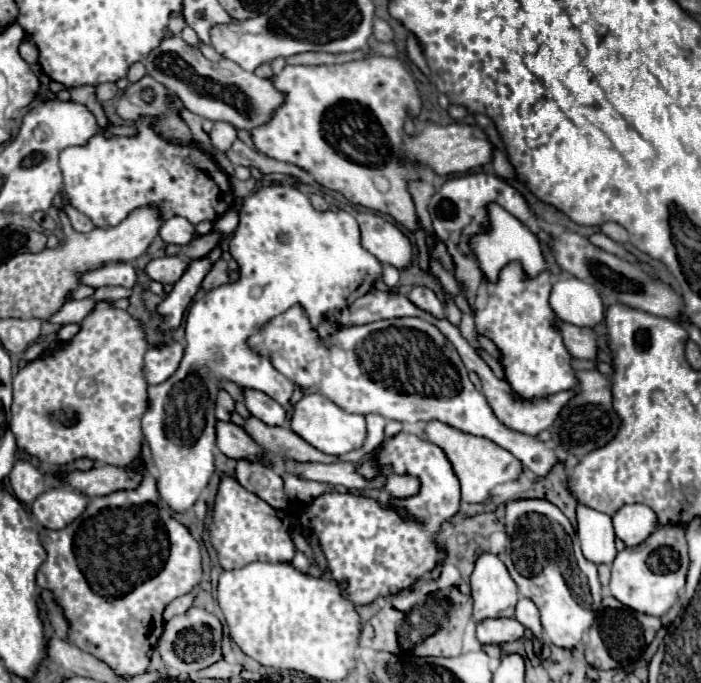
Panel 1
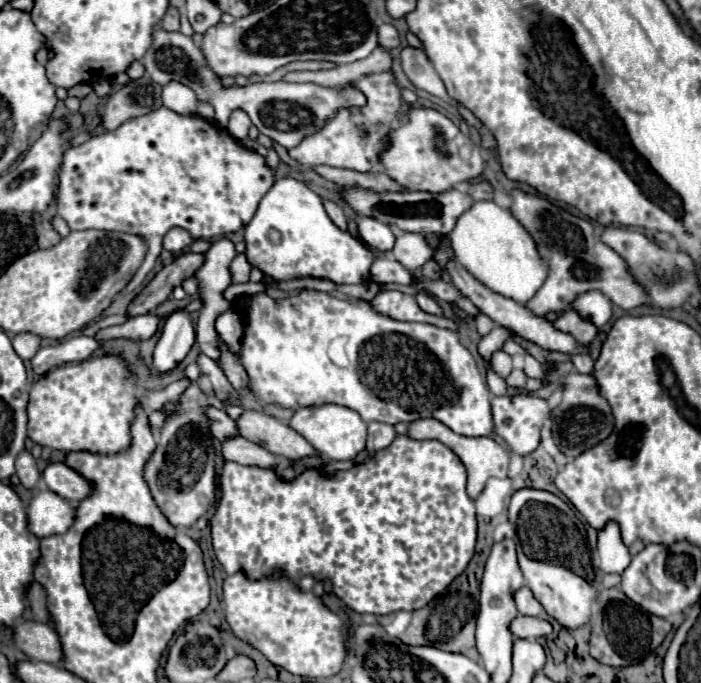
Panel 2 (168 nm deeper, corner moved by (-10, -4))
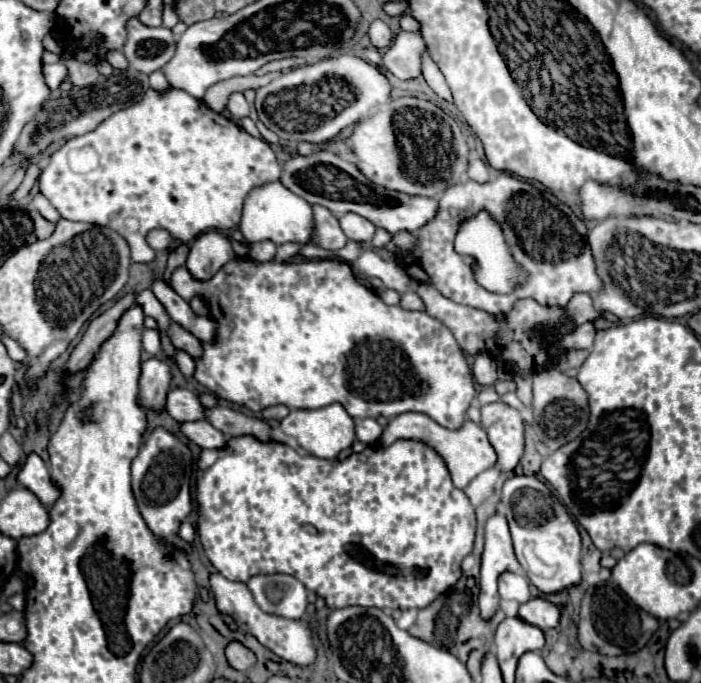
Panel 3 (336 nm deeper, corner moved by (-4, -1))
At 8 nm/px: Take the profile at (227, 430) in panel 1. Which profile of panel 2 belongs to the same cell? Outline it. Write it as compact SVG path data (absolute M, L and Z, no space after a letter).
M206 407L206 415L210 419L210 431L214 433L214 437L224 443L228 437L236 437L236 421L228 417L226 411L222 409L214 409L214 407Z

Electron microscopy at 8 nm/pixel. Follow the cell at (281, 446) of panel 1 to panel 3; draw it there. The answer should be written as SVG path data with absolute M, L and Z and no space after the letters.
M214 406L214 408L204 408L204 418L214 424L216 430L224 432L226 436L244 436L252 434L260 440L272 440L270 426L258 418L240 414L228 406Z

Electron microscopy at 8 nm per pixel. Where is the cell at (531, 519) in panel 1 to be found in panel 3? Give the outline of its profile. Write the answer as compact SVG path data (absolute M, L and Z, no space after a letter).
M534 476L508 478L502 488L500 508L506 512L510 520L516 558L526 570L530 582L542 594L552 594L562 588L576 586L582 580L582 566L580 566L582 542L578 528L546 484L542 484Z

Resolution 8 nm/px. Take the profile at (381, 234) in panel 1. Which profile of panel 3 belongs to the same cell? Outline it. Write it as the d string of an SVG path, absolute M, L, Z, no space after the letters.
M344 214L338 218L338 222L342 226L342 232L348 236L348 240L354 242L370 242L376 232L376 226L358 214Z

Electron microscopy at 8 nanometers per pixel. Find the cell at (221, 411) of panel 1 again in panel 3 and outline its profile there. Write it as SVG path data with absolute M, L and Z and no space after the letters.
M170 324L168 326L168 338L172 340L174 348L180 348L180 350L186 350L188 354L192 354L194 360L198 360L202 356L202 346L200 346L200 340L196 336L192 336L186 328L178 326L178 324Z

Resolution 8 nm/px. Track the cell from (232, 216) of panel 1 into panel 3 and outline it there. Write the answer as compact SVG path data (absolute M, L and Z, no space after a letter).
M152 358L142 362L138 404L146 410L162 412L166 394L170 390L170 366L166 360Z

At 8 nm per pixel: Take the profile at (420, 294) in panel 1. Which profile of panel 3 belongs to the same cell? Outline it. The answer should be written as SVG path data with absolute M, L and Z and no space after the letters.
M408 290L408 292L402 294L400 306L402 306L404 310L424 310L424 302L422 302L420 296L418 296L416 292L412 292L412 290Z

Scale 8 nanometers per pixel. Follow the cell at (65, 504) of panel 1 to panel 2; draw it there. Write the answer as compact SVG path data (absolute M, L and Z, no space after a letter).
M50 489L36 491L26 513L30 531L40 539L54 533L66 533L76 521L76 507Z

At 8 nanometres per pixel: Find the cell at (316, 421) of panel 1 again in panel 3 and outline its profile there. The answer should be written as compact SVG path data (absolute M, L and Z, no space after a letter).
M330 404L316 410L292 410L282 422L282 432L292 436L308 454L316 458L332 460L336 458L344 448L350 448L354 442L354 420L348 416L342 404Z

